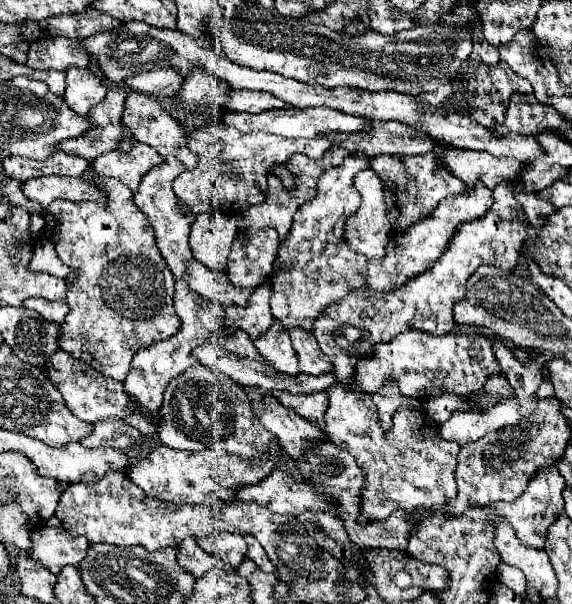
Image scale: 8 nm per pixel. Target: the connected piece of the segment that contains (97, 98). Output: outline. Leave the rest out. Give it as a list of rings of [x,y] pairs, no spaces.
[[[68,68],[64,100],[70,108],[74,108],[74,112],[88,114],[90,108],[104,100],[106,92],[106,84],[94,72],[82,68]]]

